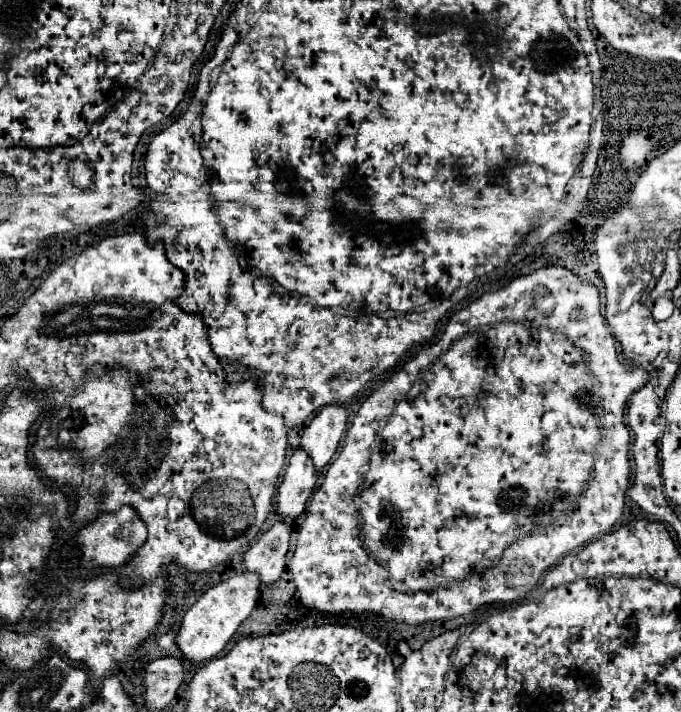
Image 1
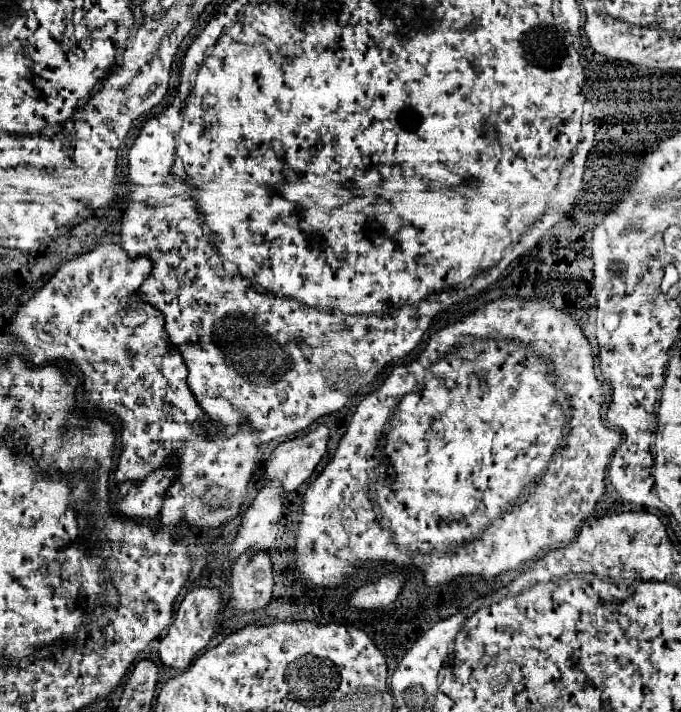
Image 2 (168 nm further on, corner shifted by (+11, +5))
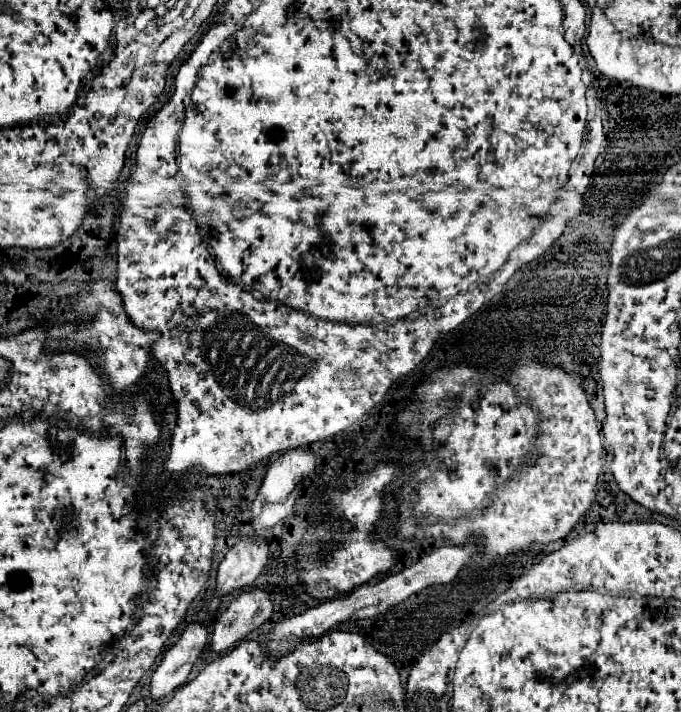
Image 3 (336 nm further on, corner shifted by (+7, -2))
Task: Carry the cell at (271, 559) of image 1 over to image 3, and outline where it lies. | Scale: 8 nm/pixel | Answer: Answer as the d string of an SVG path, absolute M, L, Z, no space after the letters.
M249 588L245 594L237 596L229 608L217 618L211 650L227 652L235 644L239 644L249 632L257 630L263 622L267 622L273 614L273 604L263 590Z

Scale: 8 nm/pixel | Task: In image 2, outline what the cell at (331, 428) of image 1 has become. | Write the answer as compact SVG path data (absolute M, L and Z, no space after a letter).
M321 423L305 435L279 443L265 461L267 479L279 479L287 493L295 491L315 471L327 451L327 441L329 427Z

